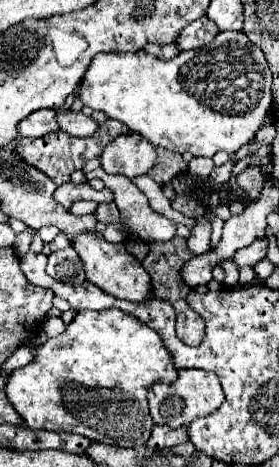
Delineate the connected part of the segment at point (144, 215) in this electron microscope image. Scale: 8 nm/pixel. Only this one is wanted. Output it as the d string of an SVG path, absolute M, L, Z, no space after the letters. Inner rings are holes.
M102 168L86 172L86 180L100 178L106 188L114 192L114 202L120 210L122 224L132 236L138 236L140 240L150 242L168 242L176 236L176 224L162 214L154 212L148 206L148 198L136 188L136 184L126 176L112 176L106 174Z

